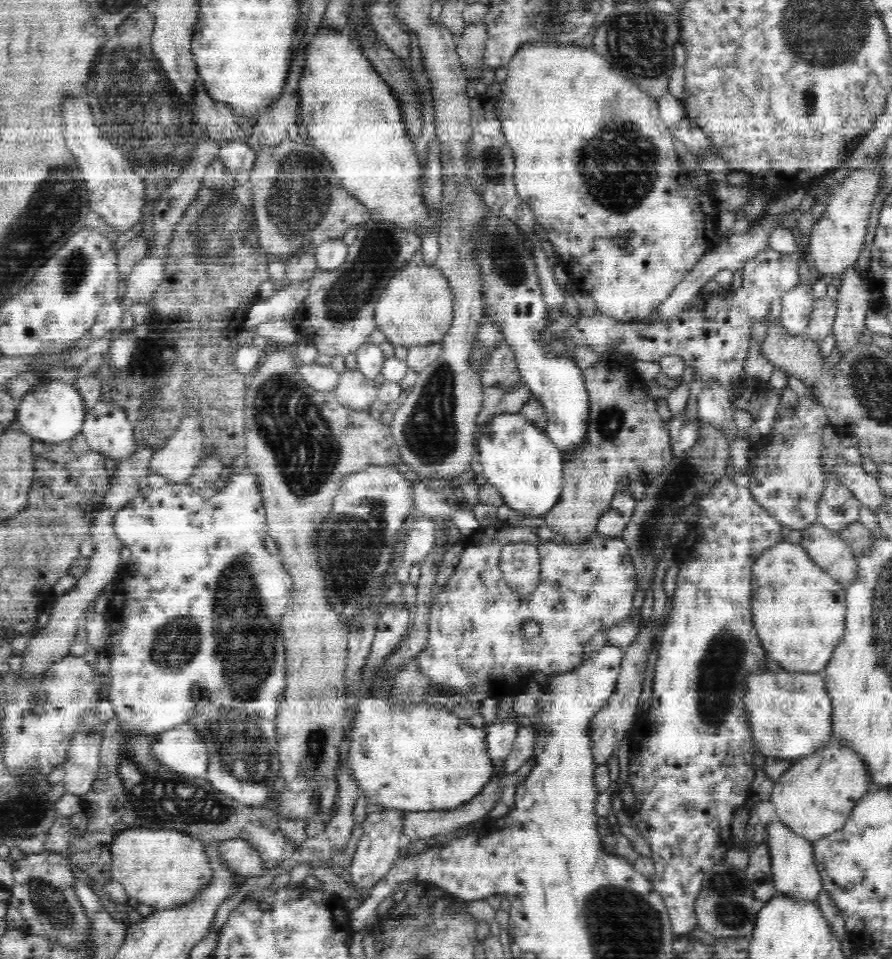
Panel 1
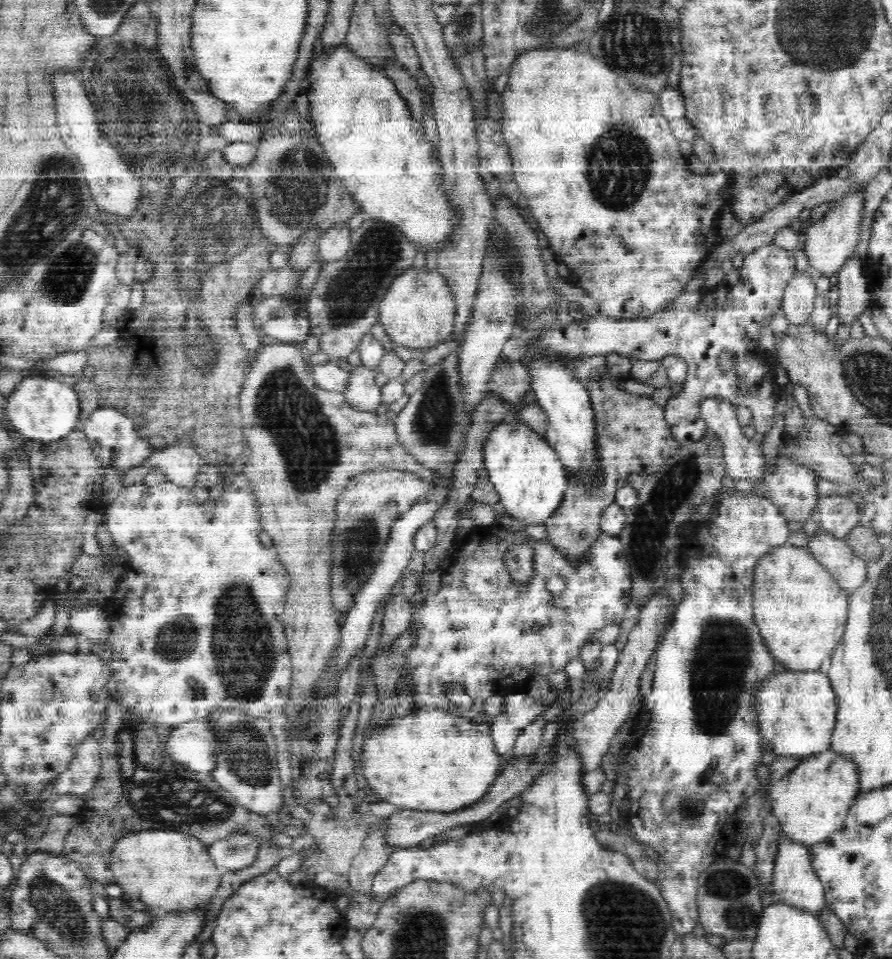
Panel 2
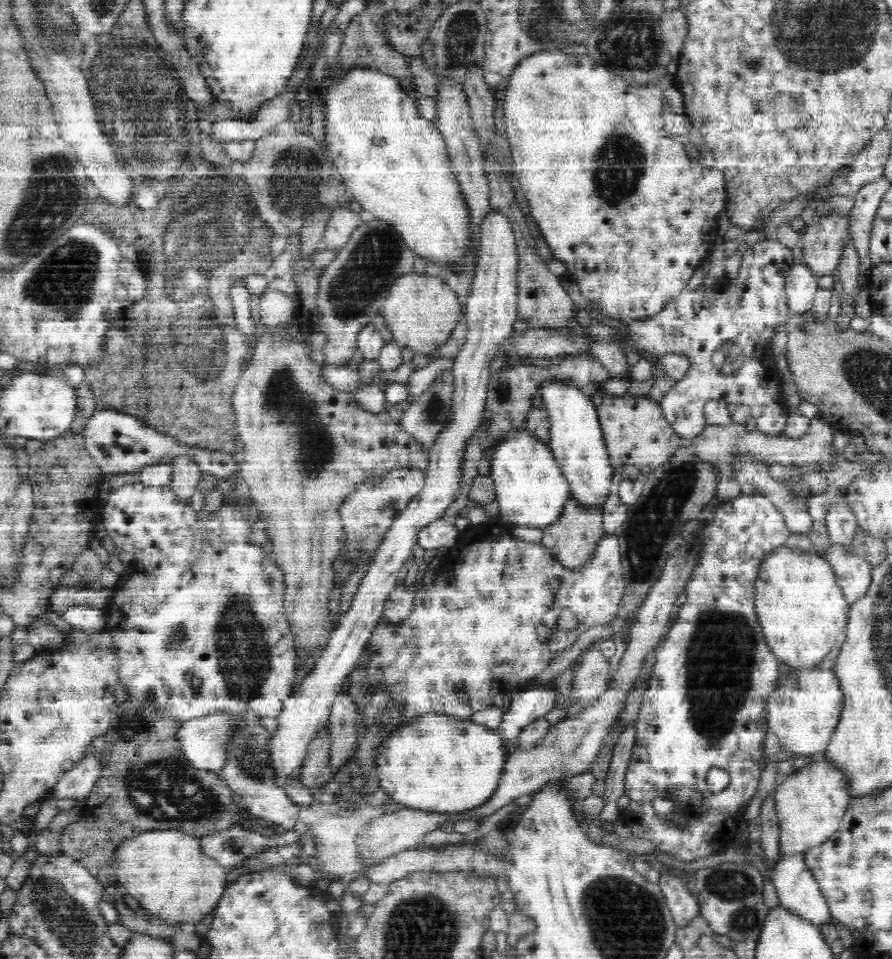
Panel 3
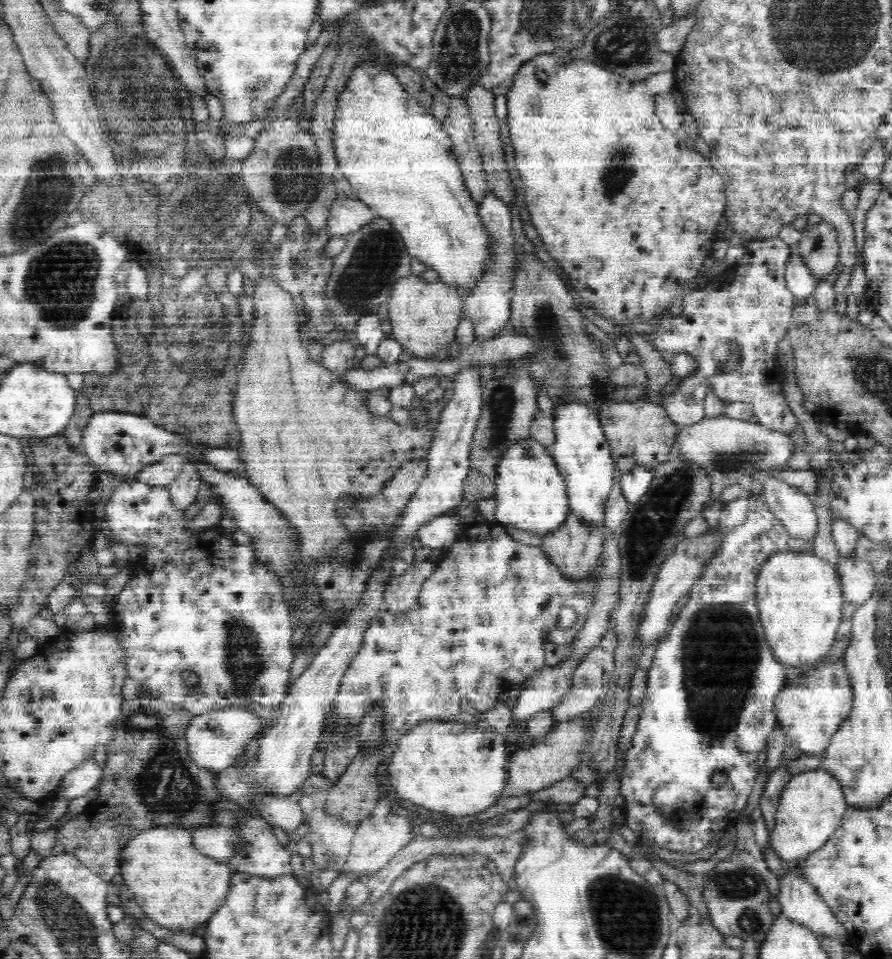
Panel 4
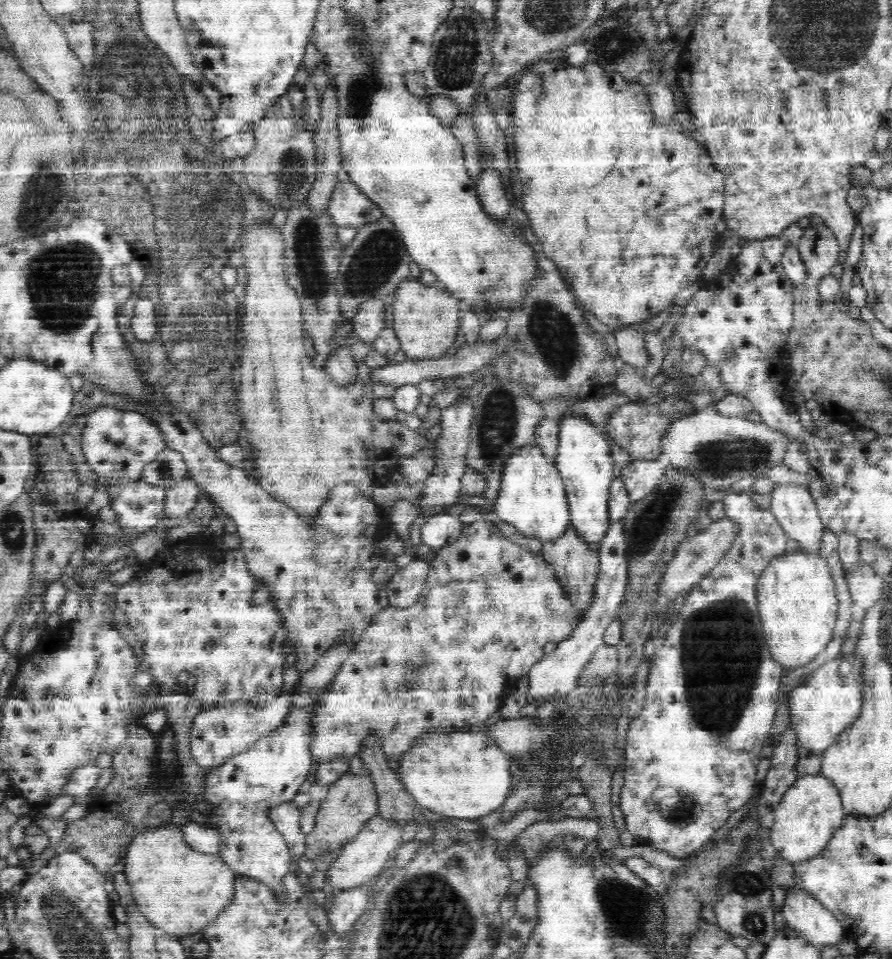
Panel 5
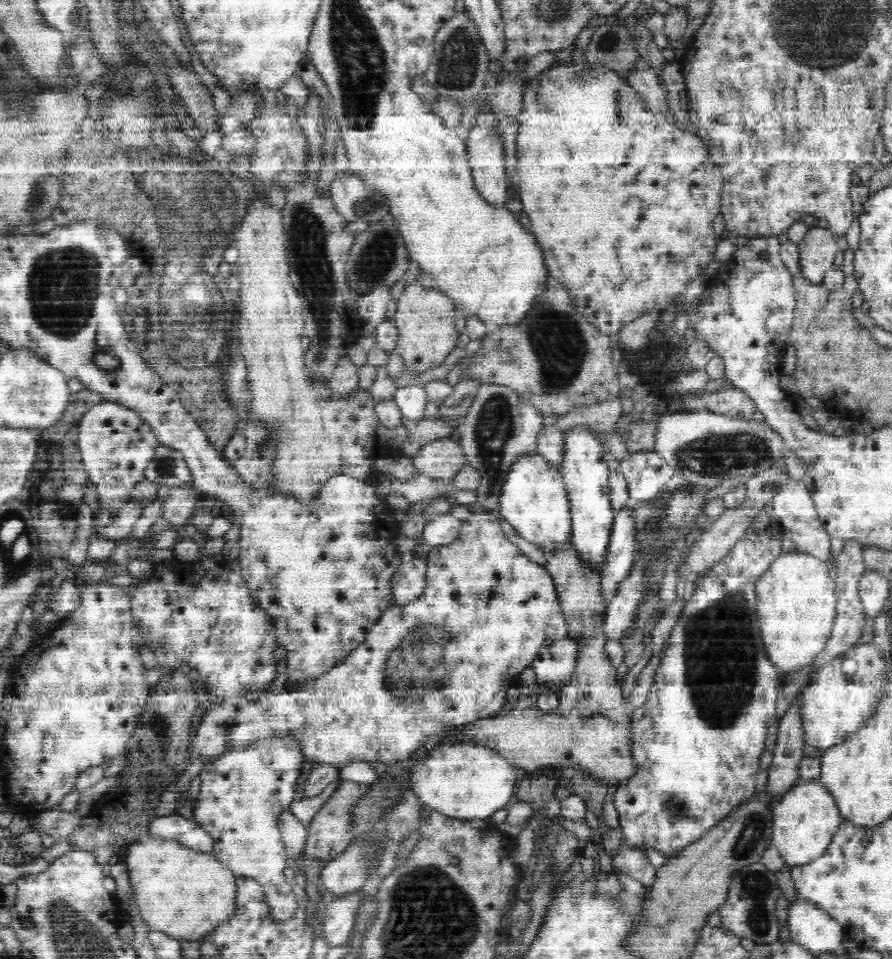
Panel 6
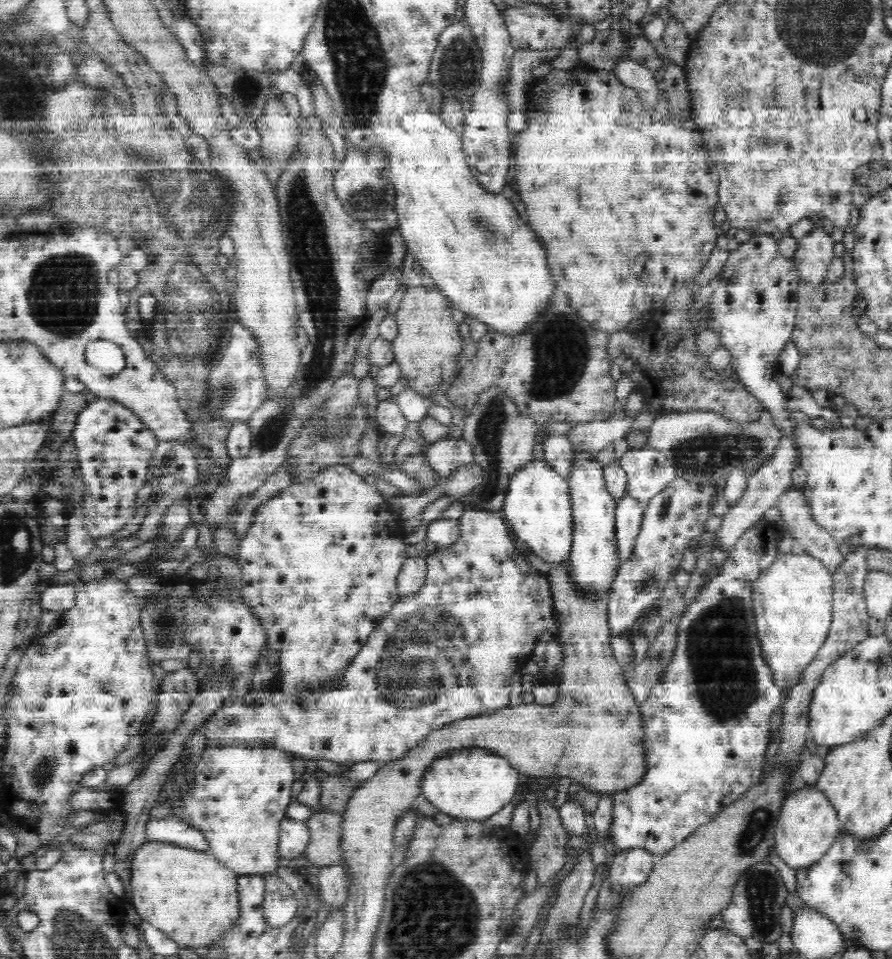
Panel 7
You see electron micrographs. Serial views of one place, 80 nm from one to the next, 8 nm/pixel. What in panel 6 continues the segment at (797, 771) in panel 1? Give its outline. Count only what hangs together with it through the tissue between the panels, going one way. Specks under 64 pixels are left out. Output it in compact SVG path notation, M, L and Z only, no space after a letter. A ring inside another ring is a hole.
M799 781L780 798L775 806L772 844L788 867L807 865L827 852L842 820L832 795L818 781Z

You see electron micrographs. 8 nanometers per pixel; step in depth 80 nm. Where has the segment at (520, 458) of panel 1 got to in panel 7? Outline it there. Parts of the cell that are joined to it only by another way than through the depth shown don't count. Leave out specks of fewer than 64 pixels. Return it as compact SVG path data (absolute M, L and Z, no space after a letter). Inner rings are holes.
M533 460L526 468L519 470L509 484L508 494L501 510L506 523L512 527L515 536L524 541L527 549L536 558L544 560L552 568L566 564L573 545L573 508L568 479L560 476L548 463Z

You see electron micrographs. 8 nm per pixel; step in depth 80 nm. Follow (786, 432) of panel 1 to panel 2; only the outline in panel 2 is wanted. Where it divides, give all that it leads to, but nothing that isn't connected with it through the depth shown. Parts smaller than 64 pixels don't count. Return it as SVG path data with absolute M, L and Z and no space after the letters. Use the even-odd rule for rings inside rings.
M776 458L776 467L774 469L768 467L765 484L767 484L767 491L764 491L762 495L776 504L787 519L807 520L810 518L812 508L819 498L816 494L816 475L811 468L802 467L792 460L784 461L784 459Z

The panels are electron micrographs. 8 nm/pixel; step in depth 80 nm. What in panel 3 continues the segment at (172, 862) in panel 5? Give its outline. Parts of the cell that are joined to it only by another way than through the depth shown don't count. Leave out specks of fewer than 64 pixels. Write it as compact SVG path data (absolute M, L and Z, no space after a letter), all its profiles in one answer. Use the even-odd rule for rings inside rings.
M148 830L123 842L115 852L115 863L111 868L117 876L117 885L122 892L130 893L139 902L140 908L160 921L171 925L196 925L206 918L223 897L227 887L226 878L231 868L220 865L202 853L197 837L180 830Z

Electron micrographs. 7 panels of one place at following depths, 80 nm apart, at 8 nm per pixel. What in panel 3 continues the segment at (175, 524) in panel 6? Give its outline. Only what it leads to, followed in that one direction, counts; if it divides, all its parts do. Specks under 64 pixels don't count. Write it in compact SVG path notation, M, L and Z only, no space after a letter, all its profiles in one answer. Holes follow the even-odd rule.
M179 456L173 459L173 475L169 487L176 499L182 504L190 504L190 498L198 491L199 482L204 474L198 463L188 457Z

